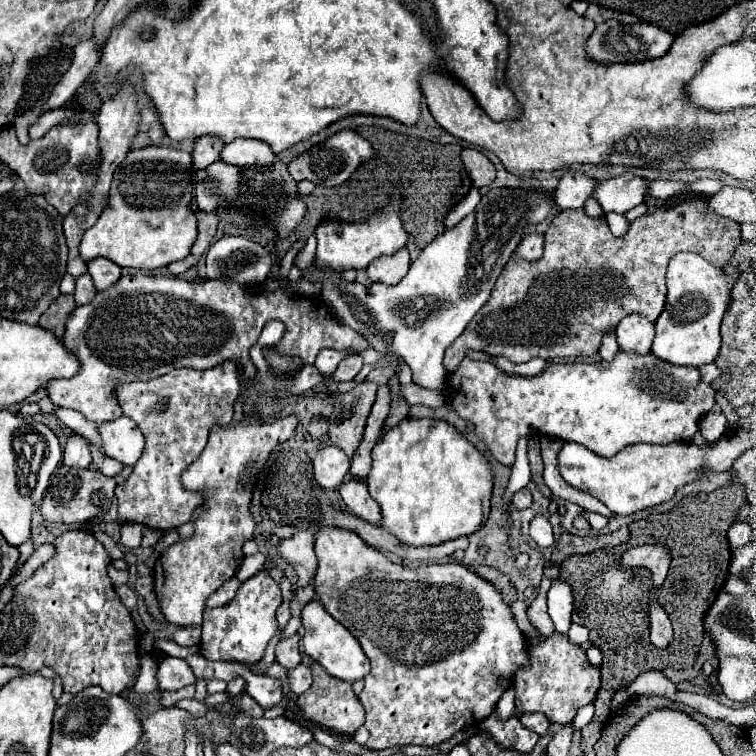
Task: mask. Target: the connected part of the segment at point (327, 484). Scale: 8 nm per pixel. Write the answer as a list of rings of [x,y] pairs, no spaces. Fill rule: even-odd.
[[[323,446],[313,458],[313,472],[323,490],[337,488],[349,472],[349,458],[337,446]]]

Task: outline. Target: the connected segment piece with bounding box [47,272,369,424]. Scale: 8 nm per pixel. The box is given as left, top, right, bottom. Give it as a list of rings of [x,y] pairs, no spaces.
[[[139,272],[139,274],[133,274],[133,276],[123,274],[121,280],[119,280],[113,288],[107,288],[107,290],[99,292],[99,294],[95,296],[93,304],[77,306],[77,308],[71,312],[71,316],[69,316],[69,320],[67,320],[67,330],[65,330],[65,336],[63,336],[63,344],[65,344],[75,356],[79,356],[83,368],[81,368],[81,372],[79,372],[77,376],[73,376],[73,378],[69,378],[69,380],[51,380],[49,386],[47,386],[49,398],[51,398],[53,404],[57,404],[57,406],[61,406],[61,408],[77,410],[77,412],[81,412],[87,420],[101,424],[101,422],[117,420],[117,418],[121,416],[121,408],[119,408],[117,398],[115,398],[115,386],[121,384],[121,382],[151,380],[151,378],[157,378],[157,376],[161,376],[161,374],[173,370],[173,368],[181,368],[181,366],[189,366],[189,368],[211,368],[211,366],[217,366],[221,360],[235,360],[235,362],[239,362],[239,364],[243,366],[243,374],[245,374],[247,378],[251,378],[251,376],[255,374],[255,364],[253,364],[251,358],[249,358],[249,348],[259,340],[259,334],[261,334],[263,324],[265,324],[267,320],[281,320],[281,322],[285,324],[285,328],[287,328],[283,340],[275,346],[277,352],[281,352],[281,354],[301,354],[301,360],[303,360],[305,364],[313,364],[315,358],[317,358],[317,354],[319,354],[319,350],[323,350],[323,348],[333,348],[333,350],[349,350],[349,348],[353,348],[353,350],[361,350],[361,348],[367,348],[367,346],[369,346],[369,344],[363,340],[361,334],[357,334],[353,328],[341,324],[341,322],[329,312],[329,308],[327,308],[321,300],[313,300],[313,302],[311,302],[311,300],[305,298],[305,296],[299,296],[299,300],[295,300],[295,298],[287,298],[287,296],[283,294],[283,290],[267,292],[267,294],[265,294],[263,290],[259,290],[259,288],[255,288],[255,286],[253,286],[253,288],[241,288],[239,284],[225,284],[225,282],[221,282],[221,280],[185,282],[185,280],[181,280],[181,278],[175,278],[175,276],[161,276],[161,274],[155,274],[155,276],[141,274],[141,272]]]

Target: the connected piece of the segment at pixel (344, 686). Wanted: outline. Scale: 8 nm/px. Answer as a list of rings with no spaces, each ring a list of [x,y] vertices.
[[[311,662],[311,674],[313,674],[311,688],[307,692],[303,692],[301,696],[297,696],[297,706],[303,712],[303,716],[319,728],[335,730],[341,736],[353,736],[365,722],[365,710],[363,710],[359,698],[355,696],[351,684],[329,676],[325,672],[325,668],[317,662]]]

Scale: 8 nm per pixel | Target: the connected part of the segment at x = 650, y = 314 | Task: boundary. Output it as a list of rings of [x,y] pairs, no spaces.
[[[693,198],[675,208],[659,208],[651,214],[643,214],[629,224],[629,230],[621,238],[613,236],[605,218],[593,220],[583,210],[561,210],[547,230],[545,252],[539,260],[525,262],[511,256],[497,278],[487,304],[469,322],[465,332],[447,348],[443,360],[445,370],[457,370],[469,348],[489,352],[491,356],[505,356],[513,364],[523,364],[531,358],[553,360],[561,356],[593,356],[599,352],[603,336],[613,332],[625,316],[639,314],[649,322],[655,322],[667,300],[667,264],[677,252],[695,252],[723,270],[729,264],[733,250],[741,244],[739,224],[709,212],[709,204],[705,202],[707,198]]]

